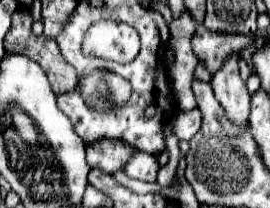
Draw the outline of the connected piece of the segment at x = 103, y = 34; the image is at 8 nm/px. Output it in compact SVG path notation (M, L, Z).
M101 20L87 30L83 40L83 52L87 56L103 56L127 64L139 52L139 36L129 24Z

